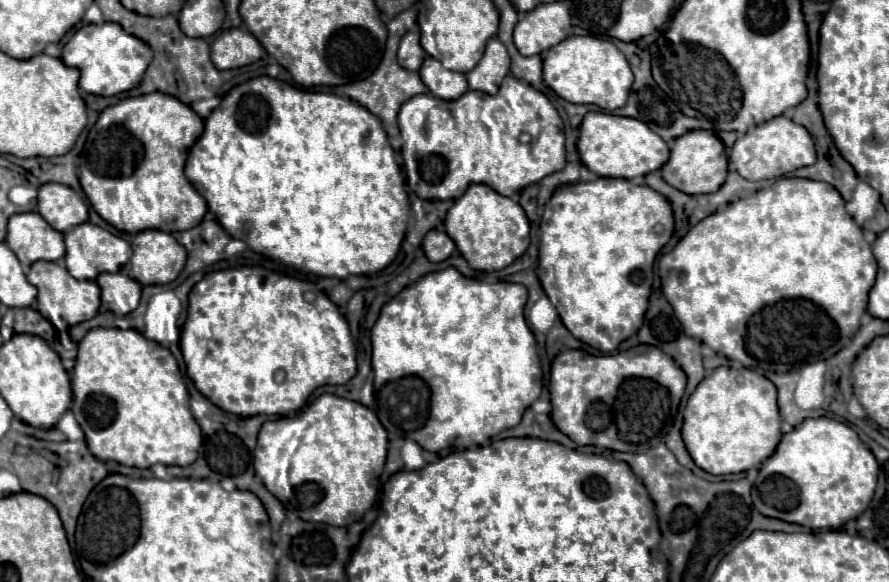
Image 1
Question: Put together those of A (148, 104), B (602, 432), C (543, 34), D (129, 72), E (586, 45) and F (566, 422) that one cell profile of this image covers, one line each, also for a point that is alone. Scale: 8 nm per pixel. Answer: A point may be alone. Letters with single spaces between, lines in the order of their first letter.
A
B F
C
D
E

